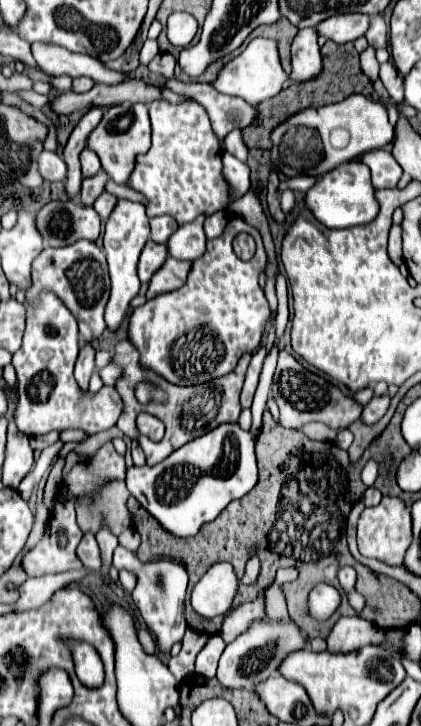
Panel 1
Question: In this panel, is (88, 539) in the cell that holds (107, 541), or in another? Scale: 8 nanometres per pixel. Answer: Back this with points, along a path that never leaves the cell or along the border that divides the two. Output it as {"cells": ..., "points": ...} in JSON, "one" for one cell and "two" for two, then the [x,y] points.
{"cells":"two","points":[[96,534],[97,543],[100,547],[101,559],[103,560],[103,570],[101,572]]}

